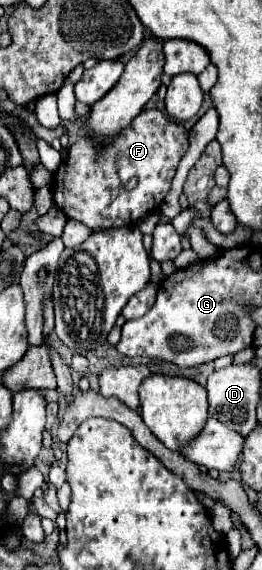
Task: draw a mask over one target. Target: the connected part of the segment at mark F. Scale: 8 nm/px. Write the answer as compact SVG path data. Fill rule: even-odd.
M143 110L139 118L135 118L135 122L131 122L131 126L127 126L127 130L123 130L123 134L115 138L115 142L107 148L107 154L103 154L103 158L95 158L93 154L95 150L91 150L91 142L87 142L87 138L77 140L69 148L67 158L61 162L61 166L55 172L53 202L67 218L85 224L91 232L137 224L145 214L157 210L161 202L165 200L171 188L171 180L175 176L177 164L187 152L187 148L189 148L187 130L181 124L171 122L159 110ZM125 182L135 182L135 186L127 190Z

